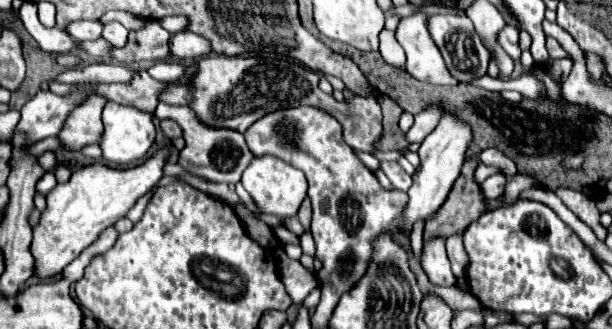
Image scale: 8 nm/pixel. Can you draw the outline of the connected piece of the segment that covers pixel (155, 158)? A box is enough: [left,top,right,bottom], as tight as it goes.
[32,145,170,279]

